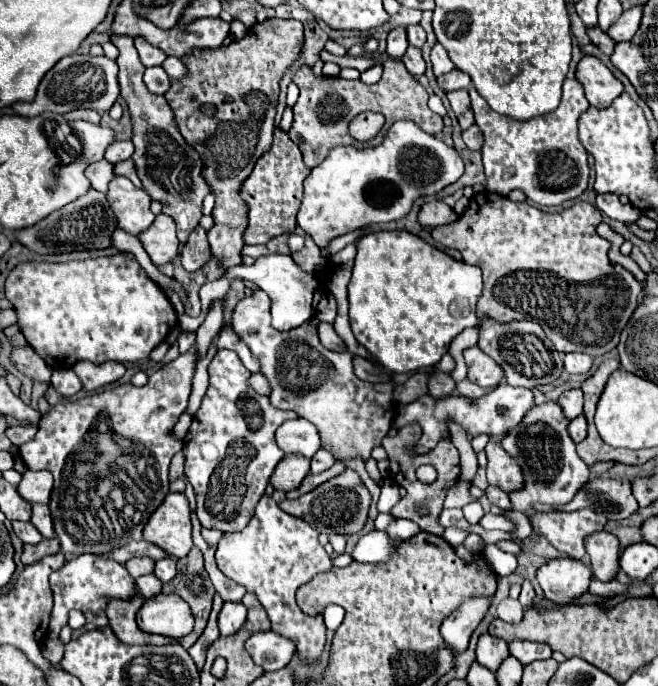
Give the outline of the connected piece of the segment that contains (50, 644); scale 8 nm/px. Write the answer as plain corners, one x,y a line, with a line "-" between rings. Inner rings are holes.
49,638
49,640
45,642
45,646
43,646
43,656
45,656
51,664
59,664
61,658
63,658
63,644
61,644
61,640

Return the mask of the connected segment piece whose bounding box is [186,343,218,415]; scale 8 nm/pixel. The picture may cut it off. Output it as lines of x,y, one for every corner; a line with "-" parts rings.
214,343
209,347
207,355
200,359
196,364
196,371
192,382
192,391
188,401
188,406
186,412
190,414
195,414
201,405
203,396
205,395
208,385
208,365
217,353
217,347

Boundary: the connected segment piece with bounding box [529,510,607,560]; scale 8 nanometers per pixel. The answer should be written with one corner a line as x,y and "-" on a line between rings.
595,510
537,513
529,520
535,532
547,538
551,546
575,560
583,560
587,554
585,538
603,530
607,524
607,518

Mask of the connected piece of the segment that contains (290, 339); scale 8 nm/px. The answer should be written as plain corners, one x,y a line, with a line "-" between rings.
335,268
327,284
329,292
337,300
337,334
345,342
347,352
331,352
321,346
317,330
311,322
291,332
277,332
269,324
269,296
253,288
251,296
245,296
233,314
233,328
237,336
251,348
255,358
261,362
261,372
271,382
271,404
275,408
285,408
297,412
301,418
313,422
321,434
323,448
335,454
335,458
369,458
373,446
389,432
389,420
395,418
393,402
393,382
371,384
363,382
353,374
353,350
365,350
353,336
347,316
347,284
351,280
349,268

